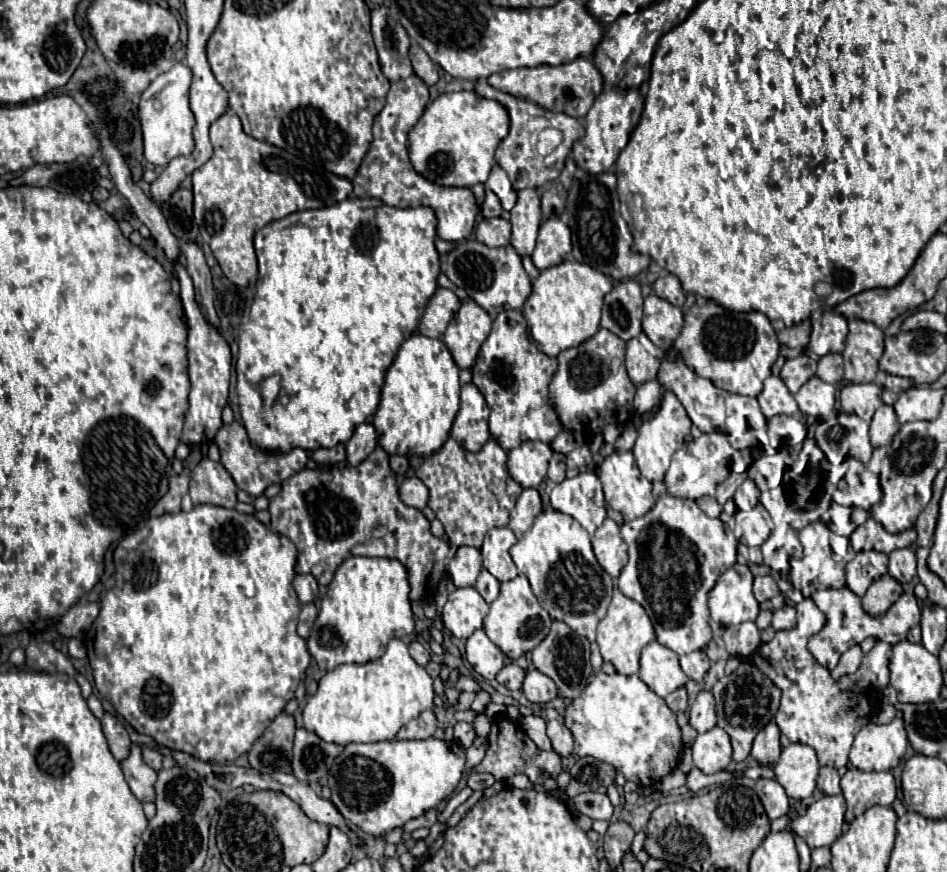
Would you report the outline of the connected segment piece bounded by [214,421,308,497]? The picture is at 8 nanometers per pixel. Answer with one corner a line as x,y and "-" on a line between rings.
234,421
232,425
224,425
218,435
214,437
216,445
220,447
220,463
226,467
226,471
232,475
234,483
238,485
238,489
246,491
250,497
258,497
264,493
264,489
268,485
274,485
274,483
282,483
286,481
288,477
296,475
298,471
302,471
306,467
306,461
308,461
308,455
304,449
294,449
286,455
274,455
274,453
266,453
266,451
260,451
260,449
254,449
248,441
248,435
244,431
244,427

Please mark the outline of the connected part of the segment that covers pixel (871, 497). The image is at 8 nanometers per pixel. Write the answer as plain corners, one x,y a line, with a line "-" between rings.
846,459
846,463
848,463
848,469
842,477
846,487
842,491
836,489
838,493
834,493
834,501
844,507
860,507
868,511
882,497
878,477
866,471
864,465
860,467
852,465
852,459

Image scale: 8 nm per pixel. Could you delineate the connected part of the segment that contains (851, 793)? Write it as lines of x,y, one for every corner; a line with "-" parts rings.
850,767
842,777
842,793
848,803
846,819
852,821
874,805
892,805
896,799
896,781
888,771
860,771

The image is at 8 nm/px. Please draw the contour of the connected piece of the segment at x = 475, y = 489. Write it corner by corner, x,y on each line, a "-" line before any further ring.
448,439
438,451
434,451
432,455
428,455
422,461
422,465
416,469
416,477
420,477
424,481
424,485
428,487
428,491
430,491
428,507
436,513
438,521
444,525
450,541
458,547
460,545
470,545
470,547
476,547
476,549
482,547
482,541
484,541
484,535
486,535
488,529
508,525
510,513
516,503
513,487
520,487
508,475
508,471
506,471
506,451
494,439
490,439
478,453
466,451
454,439

